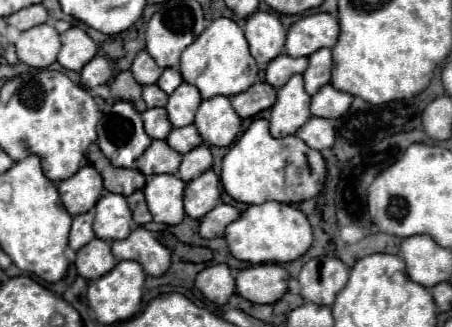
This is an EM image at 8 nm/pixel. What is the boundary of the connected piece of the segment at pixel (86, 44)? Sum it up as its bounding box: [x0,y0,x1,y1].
[57,27,97,71]

